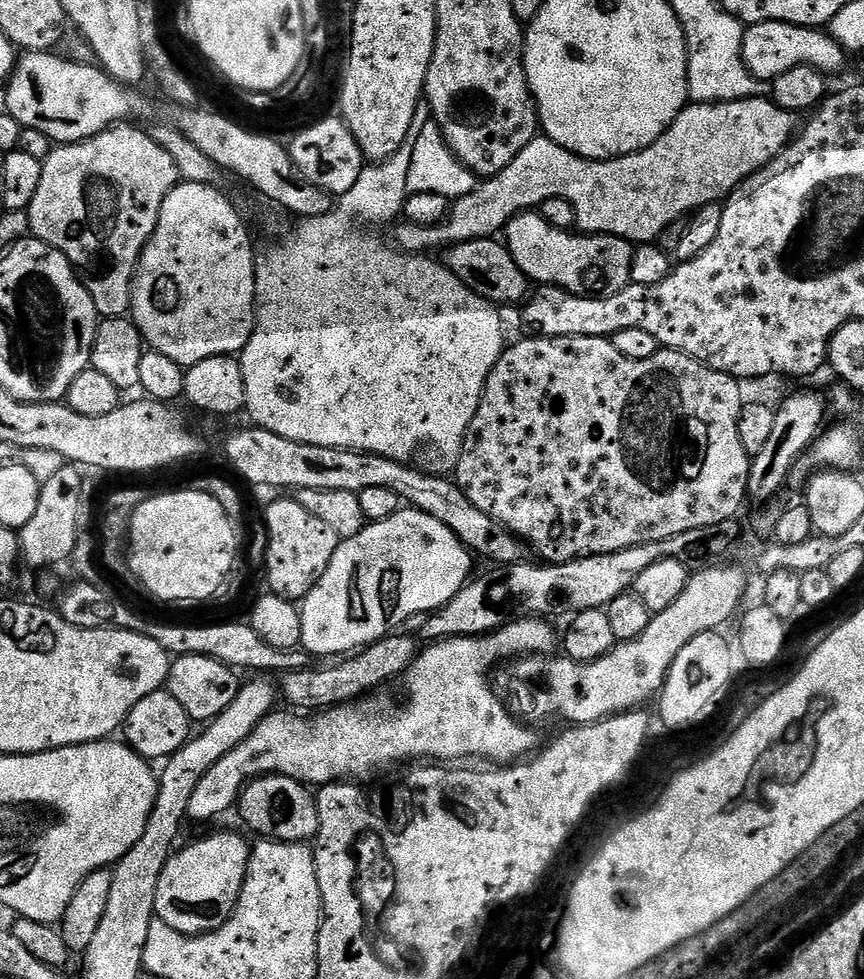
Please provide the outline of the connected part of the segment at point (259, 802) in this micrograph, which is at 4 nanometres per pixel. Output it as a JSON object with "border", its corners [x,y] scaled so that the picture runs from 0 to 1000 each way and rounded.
{"border":[[[306,791],[300,795],[292,795],[282,802],[275,813],[275,826],[282,842],[293,846],[301,856],[328,858],[337,856],[343,860],[356,860],[365,855],[368,844],[368,827],[362,806],[358,802],[336,795]]]}

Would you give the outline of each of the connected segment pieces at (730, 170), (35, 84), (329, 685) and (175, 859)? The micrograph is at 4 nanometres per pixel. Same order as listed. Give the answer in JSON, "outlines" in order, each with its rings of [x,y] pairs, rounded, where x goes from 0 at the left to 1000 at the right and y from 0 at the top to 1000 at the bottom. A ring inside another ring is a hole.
{"outlines":[[[[868,98],[865,102],[839,102],[837,104],[801,104],[797,105],[788,114],[782,117],[781,123],[774,127],[772,133],[759,142],[756,147],[749,151],[742,151],[738,155],[731,155],[728,159],[713,159],[709,163],[679,163],[672,159],[667,159],[660,153],[655,153],[650,149],[646,149],[634,139],[623,137],[609,149],[604,149],[604,153],[600,153],[600,157],[589,165],[581,174],[576,174],[572,179],[557,183],[552,187],[551,192],[544,194],[542,198],[528,200],[519,209],[519,218],[508,228],[505,229],[473,229],[463,227],[457,230],[458,245],[469,257],[478,259],[491,259],[497,255],[494,253],[505,253],[508,249],[513,251],[522,251],[531,249],[535,246],[544,245],[564,245],[575,240],[574,236],[582,234],[588,226],[597,221],[601,217],[610,217],[612,215],[624,213],[625,208],[632,202],[641,202],[642,200],[655,201],[663,211],[666,219],[666,232],[676,239],[693,239],[696,241],[718,241],[721,245],[735,247],[737,250],[748,249],[760,244],[760,241],[769,233],[774,233],[784,228],[787,220],[800,218],[802,215],[811,212],[814,208],[828,208],[834,202],[841,201],[843,197],[848,196],[862,182],[869,180],[872,176],[876,176],[883,172],[890,163],[894,163],[899,156],[907,152],[909,148],[922,134],[924,123],[916,114],[909,114],[906,110],[894,105],[892,101],[881,100],[880,98]]],[[[29,52],[17,63],[7,92],[3,109],[24,131],[49,133],[66,148],[101,143],[122,131],[152,124],[153,117],[172,117],[170,100],[157,94],[162,92],[139,85],[115,67],[87,65],[59,52]]],[[[450,648],[448,650],[444,650],[440,654],[434,654],[432,658],[422,658],[420,662],[406,668],[395,668],[388,672],[375,672],[372,673],[369,676],[358,677],[356,681],[354,682],[347,682],[343,685],[330,685],[326,691],[326,693],[329,693],[329,696],[326,697],[323,696],[322,699],[323,706],[326,708],[328,714],[330,711],[330,713],[333,714],[336,718],[344,719],[344,721],[347,723],[361,723],[356,725],[374,725],[376,723],[383,723],[390,719],[397,719],[400,716],[418,712],[414,710],[417,710],[424,703],[433,703],[438,699],[442,699],[447,695],[454,694],[456,691],[458,691],[458,693],[464,692],[468,688],[468,686],[471,685],[471,682],[477,677],[477,675],[480,673],[481,667],[484,665],[484,657],[481,658],[481,656],[484,656],[483,651],[480,649],[473,649],[473,648],[464,648],[464,649],[465,650],[457,650],[457,648]]],[[[245,850],[242,854],[215,863],[209,870],[200,869],[190,882],[190,887],[185,890],[185,896],[181,902],[179,935],[188,942],[192,942],[192,946],[218,955],[244,949],[251,941],[263,937],[273,926],[273,919],[278,915],[278,906],[282,899],[284,885],[287,883],[288,869],[288,859],[282,859],[273,850]]]]}

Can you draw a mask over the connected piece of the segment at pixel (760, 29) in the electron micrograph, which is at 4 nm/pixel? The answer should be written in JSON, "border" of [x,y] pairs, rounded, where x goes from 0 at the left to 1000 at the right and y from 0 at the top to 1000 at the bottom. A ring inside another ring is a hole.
{"border":[[[883,20],[881,25],[862,28],[858,43],[858,55],[862,67],[881,84],[892,84],[897,82],[900,76],[905,76],[924,65],[936,65],[939,69],[944,69],[955,76],[962,76],[962,74],[970,73],[976,67],[977,60],[979,60],[977,48],[957,32],[949,29],[929,29],[927,25],[911,25],[899,20]]]}

